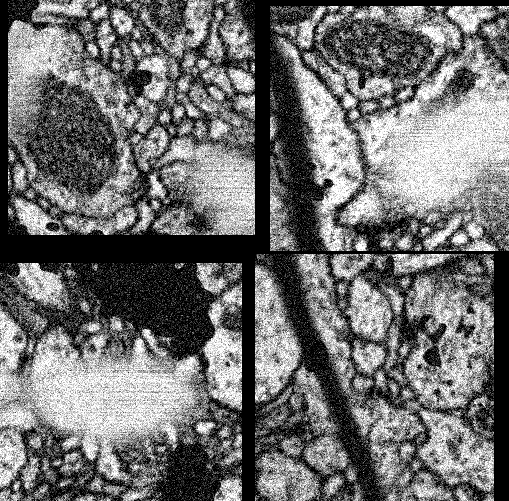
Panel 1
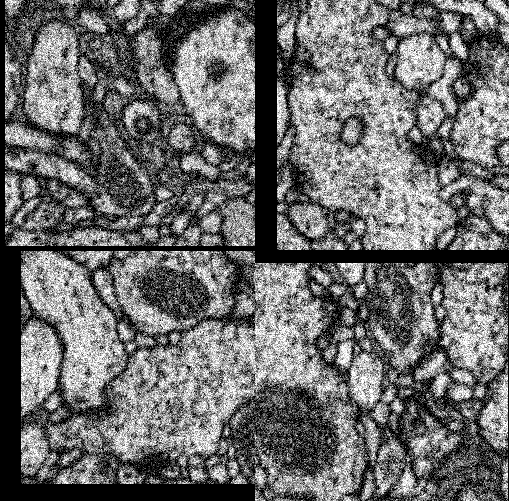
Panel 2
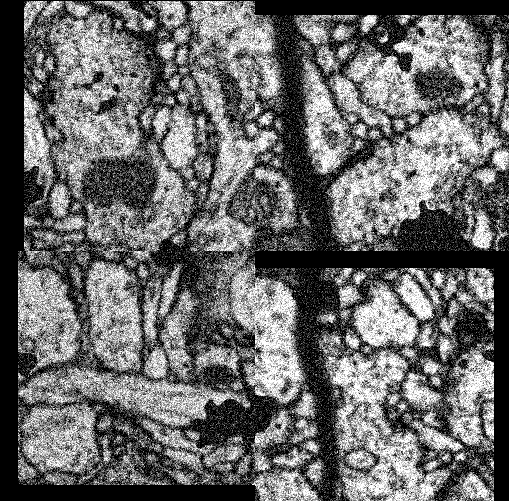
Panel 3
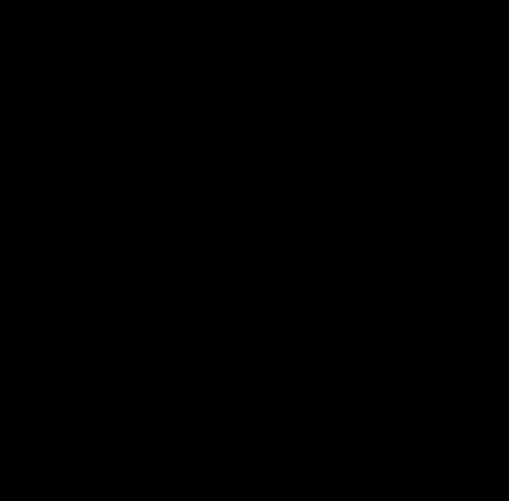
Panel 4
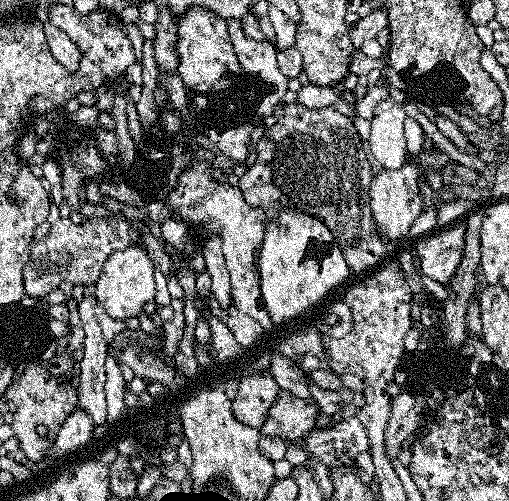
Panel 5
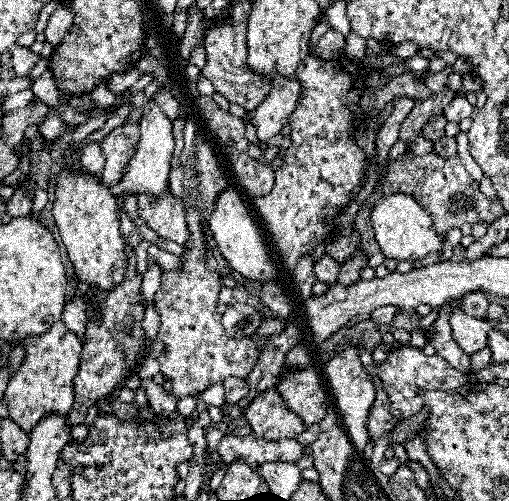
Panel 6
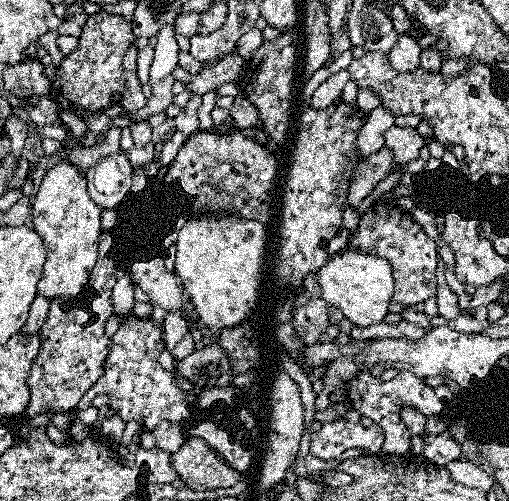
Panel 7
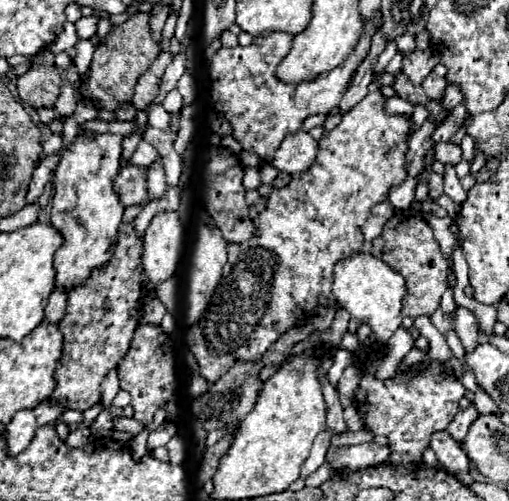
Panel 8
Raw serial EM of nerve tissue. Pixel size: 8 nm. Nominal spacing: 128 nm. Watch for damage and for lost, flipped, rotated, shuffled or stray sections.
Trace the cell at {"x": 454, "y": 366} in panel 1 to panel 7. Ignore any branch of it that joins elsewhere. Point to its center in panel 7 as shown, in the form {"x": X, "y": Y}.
{"x": 440, "y": 450}

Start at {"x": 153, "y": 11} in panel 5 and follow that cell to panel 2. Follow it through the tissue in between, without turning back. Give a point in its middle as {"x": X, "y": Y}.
{"x": 103, "y": 281}

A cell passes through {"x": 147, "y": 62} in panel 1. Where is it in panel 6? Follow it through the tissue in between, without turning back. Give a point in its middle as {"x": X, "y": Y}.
{"x": 148, "y": 173}

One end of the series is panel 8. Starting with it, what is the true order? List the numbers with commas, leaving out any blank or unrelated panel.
8, 7, 6, 5, 3, 2, 1

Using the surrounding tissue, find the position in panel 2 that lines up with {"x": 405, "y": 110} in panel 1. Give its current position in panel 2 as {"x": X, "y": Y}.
{"x": 171, "y": 346}

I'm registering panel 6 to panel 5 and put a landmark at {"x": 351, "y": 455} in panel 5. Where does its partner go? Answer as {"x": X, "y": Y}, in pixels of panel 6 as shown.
{"x": 228, "y": 466}

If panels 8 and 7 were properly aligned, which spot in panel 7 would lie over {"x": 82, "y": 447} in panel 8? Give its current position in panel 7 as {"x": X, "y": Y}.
{"x": 74, "y": 439}

